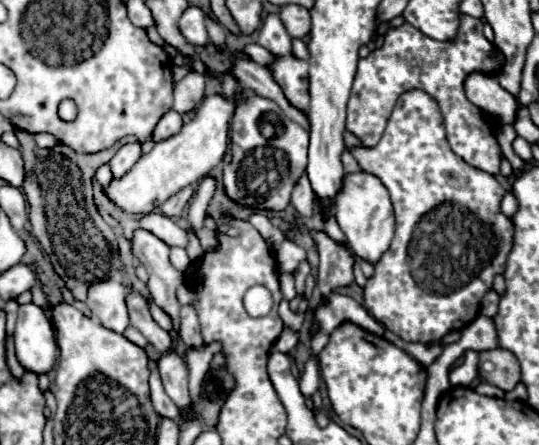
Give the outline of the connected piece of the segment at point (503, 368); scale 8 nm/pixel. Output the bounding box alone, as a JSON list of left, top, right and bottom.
[478,348,520,392]

